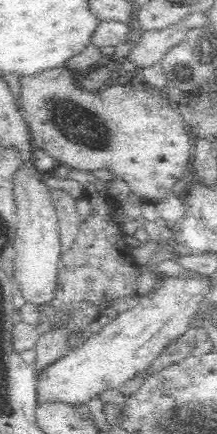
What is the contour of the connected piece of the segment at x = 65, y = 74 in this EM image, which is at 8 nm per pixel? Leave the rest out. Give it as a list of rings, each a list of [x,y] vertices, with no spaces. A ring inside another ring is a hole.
[[[64,65],[21,75],[18,105],[30,126],[35,145],[55,163],[93,172],[108,169],[122,177],[140,201],[172,193],[173,185],[188,179],[191,139],[177,108],[155,88],[139,90],[128,83],[91,91],[77,83],[77,72]]]

